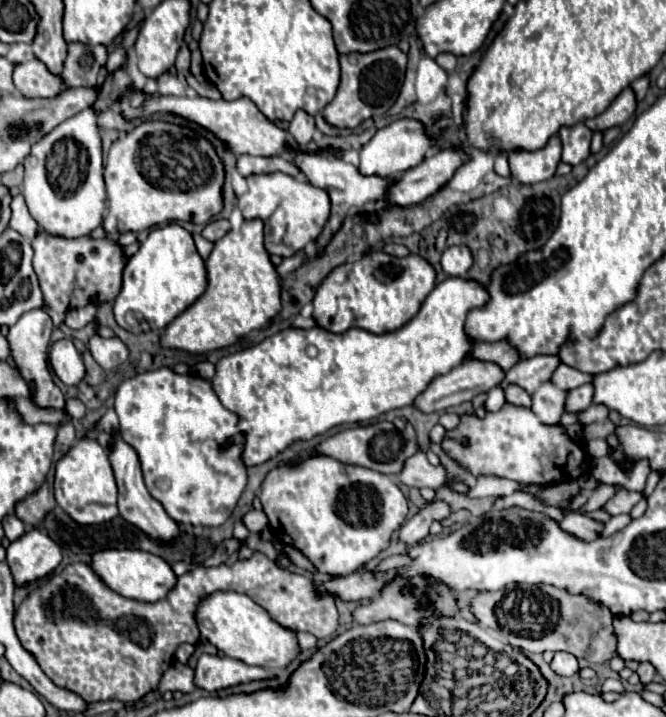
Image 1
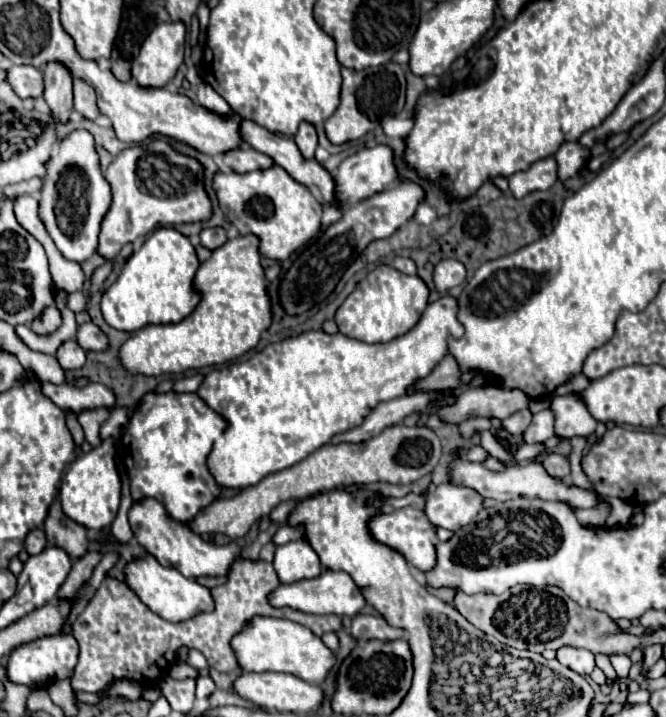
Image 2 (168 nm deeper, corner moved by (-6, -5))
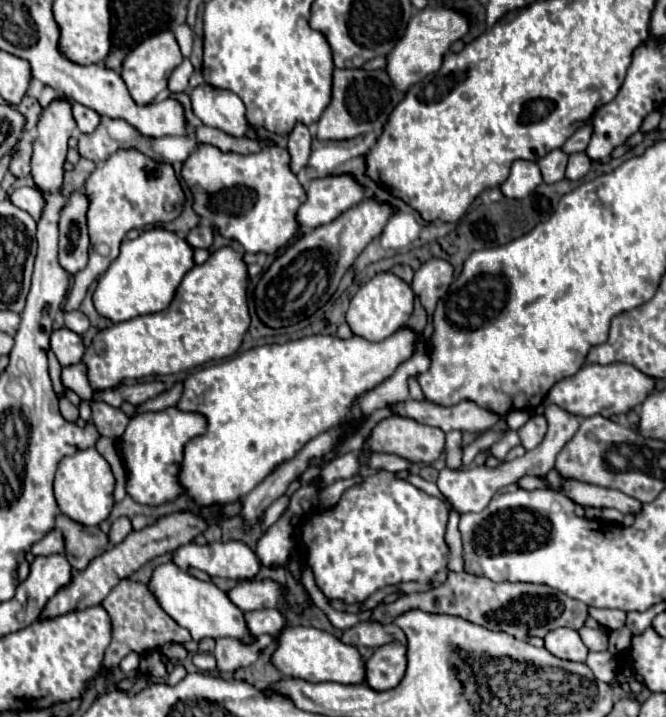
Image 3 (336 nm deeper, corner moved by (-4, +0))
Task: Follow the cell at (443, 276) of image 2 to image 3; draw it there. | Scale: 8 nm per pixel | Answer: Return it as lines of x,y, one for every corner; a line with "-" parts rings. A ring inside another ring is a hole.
430,259
414,273
412,289
420,297
428,315
434,311
438,299
448,291
452,277
454,267
444,259

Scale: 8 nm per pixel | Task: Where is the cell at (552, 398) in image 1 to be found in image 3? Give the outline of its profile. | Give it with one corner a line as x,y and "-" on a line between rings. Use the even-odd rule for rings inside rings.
532,415
532,417
528,419
528,423
518,429
518,435
520,435
522,445
524,445
526,449
538,447
538,445
542,443
544,435
546,435
546,429
548,429
546,419
544,419
542,415

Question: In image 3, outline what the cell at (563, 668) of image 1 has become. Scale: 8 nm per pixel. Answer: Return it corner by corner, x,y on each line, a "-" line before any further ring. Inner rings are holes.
566,627
554,629
544,637
544,643
546,643
546,649
558,659
578,661
578,663
586,661
588,647
584,645
582,637
574,629
566,629

